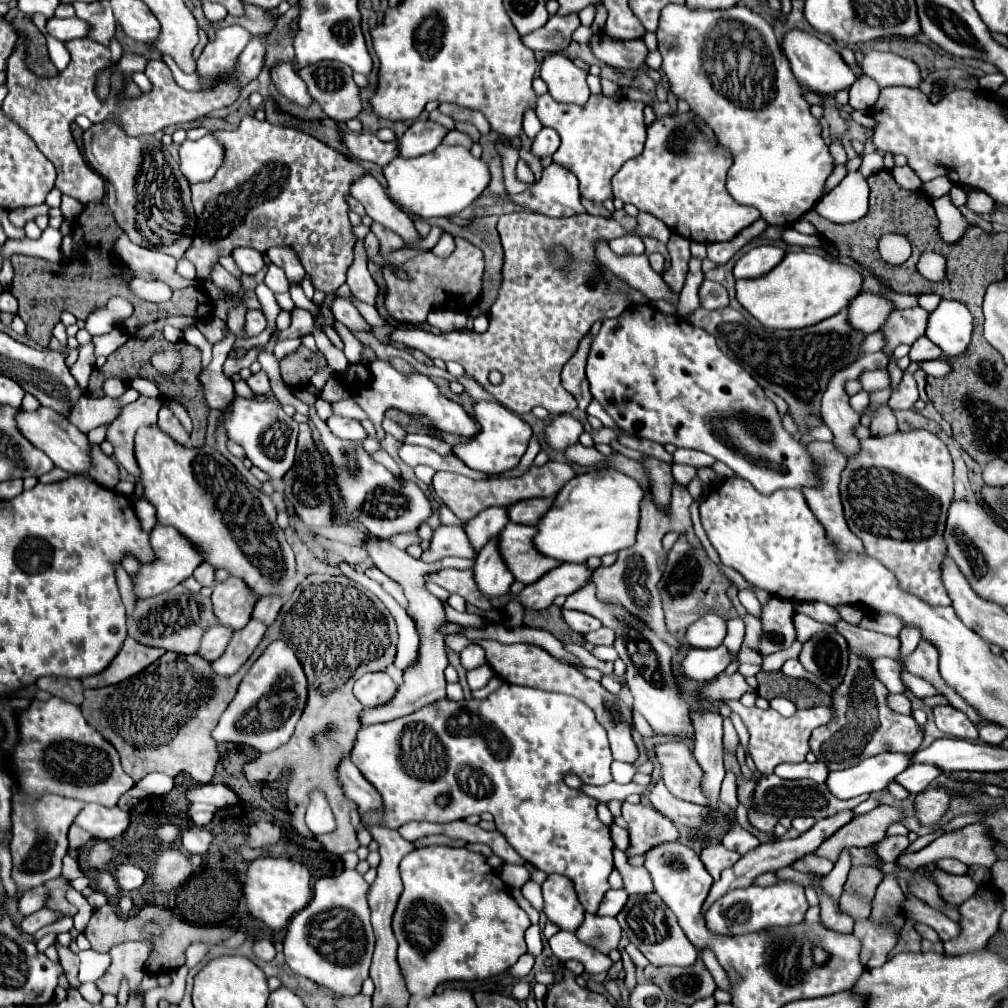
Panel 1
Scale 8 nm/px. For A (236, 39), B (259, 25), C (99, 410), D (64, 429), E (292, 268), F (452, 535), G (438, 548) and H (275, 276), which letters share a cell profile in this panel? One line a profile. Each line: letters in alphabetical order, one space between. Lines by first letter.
A
B
C
D
E
F G
H

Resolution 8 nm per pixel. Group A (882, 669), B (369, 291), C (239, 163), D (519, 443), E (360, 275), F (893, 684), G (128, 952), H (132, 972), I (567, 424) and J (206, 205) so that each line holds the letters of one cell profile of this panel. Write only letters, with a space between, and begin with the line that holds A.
A F
B E
C J
D
G H
I

